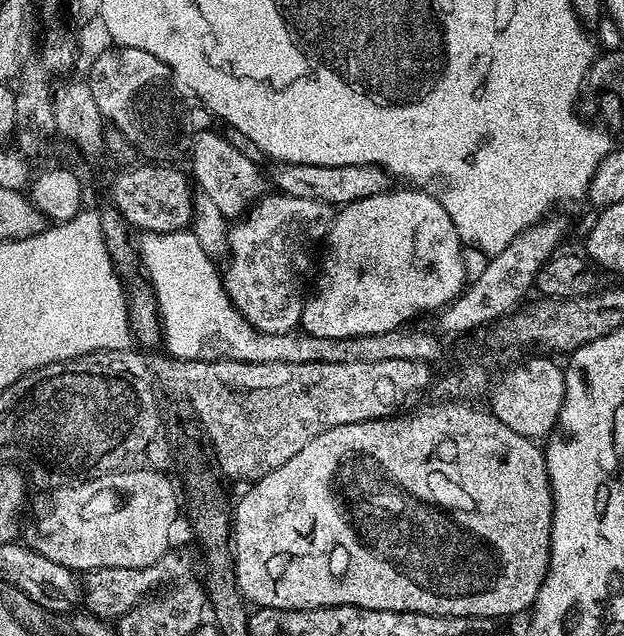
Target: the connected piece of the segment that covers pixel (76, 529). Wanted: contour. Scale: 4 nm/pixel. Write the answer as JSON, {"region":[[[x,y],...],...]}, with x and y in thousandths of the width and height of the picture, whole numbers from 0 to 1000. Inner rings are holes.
{"region":[[[213,739],[176,742],[128,761],[104,761],[80,775],[75,800],[56,818],[50,830],[48,860],[79,884],[112,893],[122,903],[138,903],[157,893],[231,893],[252,884],[271,866],[274,829],[280,824],[280,802],[287,786],[280,781],[280,761],[260,742]]]}

